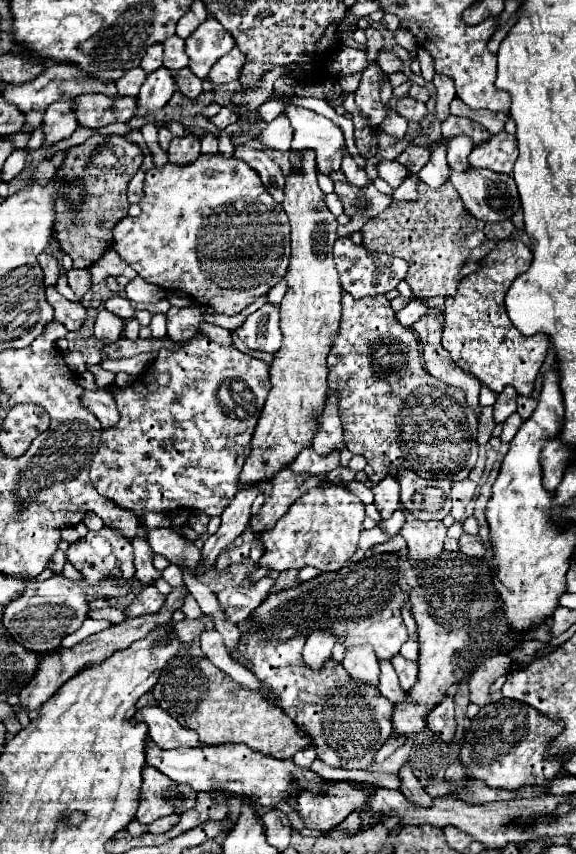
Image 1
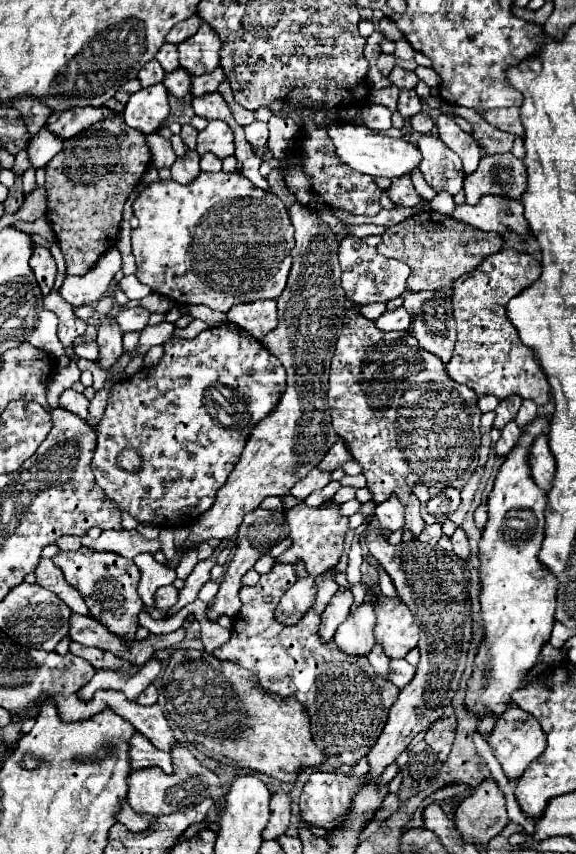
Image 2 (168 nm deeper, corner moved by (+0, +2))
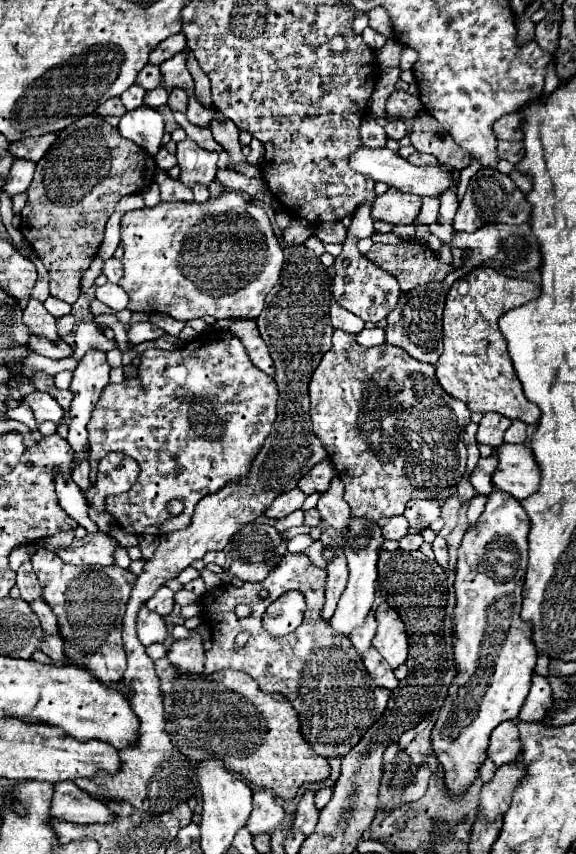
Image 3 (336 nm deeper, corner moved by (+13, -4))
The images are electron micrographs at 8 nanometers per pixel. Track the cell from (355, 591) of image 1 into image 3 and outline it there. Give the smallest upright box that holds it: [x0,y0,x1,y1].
[372,617,408,669]

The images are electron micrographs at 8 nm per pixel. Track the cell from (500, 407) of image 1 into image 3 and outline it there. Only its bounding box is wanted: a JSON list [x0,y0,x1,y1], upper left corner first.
[476,413,510,447]

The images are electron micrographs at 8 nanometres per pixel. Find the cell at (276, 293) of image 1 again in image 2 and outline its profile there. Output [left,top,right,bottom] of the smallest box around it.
[227,299,277,341]

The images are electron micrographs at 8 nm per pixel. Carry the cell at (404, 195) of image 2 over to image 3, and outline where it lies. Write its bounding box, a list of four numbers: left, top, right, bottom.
[372,187,420,223]

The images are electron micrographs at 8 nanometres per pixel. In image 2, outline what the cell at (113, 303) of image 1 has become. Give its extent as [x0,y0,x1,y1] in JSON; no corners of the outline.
[115,307,149,331]

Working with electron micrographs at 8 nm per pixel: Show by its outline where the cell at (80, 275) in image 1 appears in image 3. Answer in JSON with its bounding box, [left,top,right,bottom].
[44,295,72,319]

